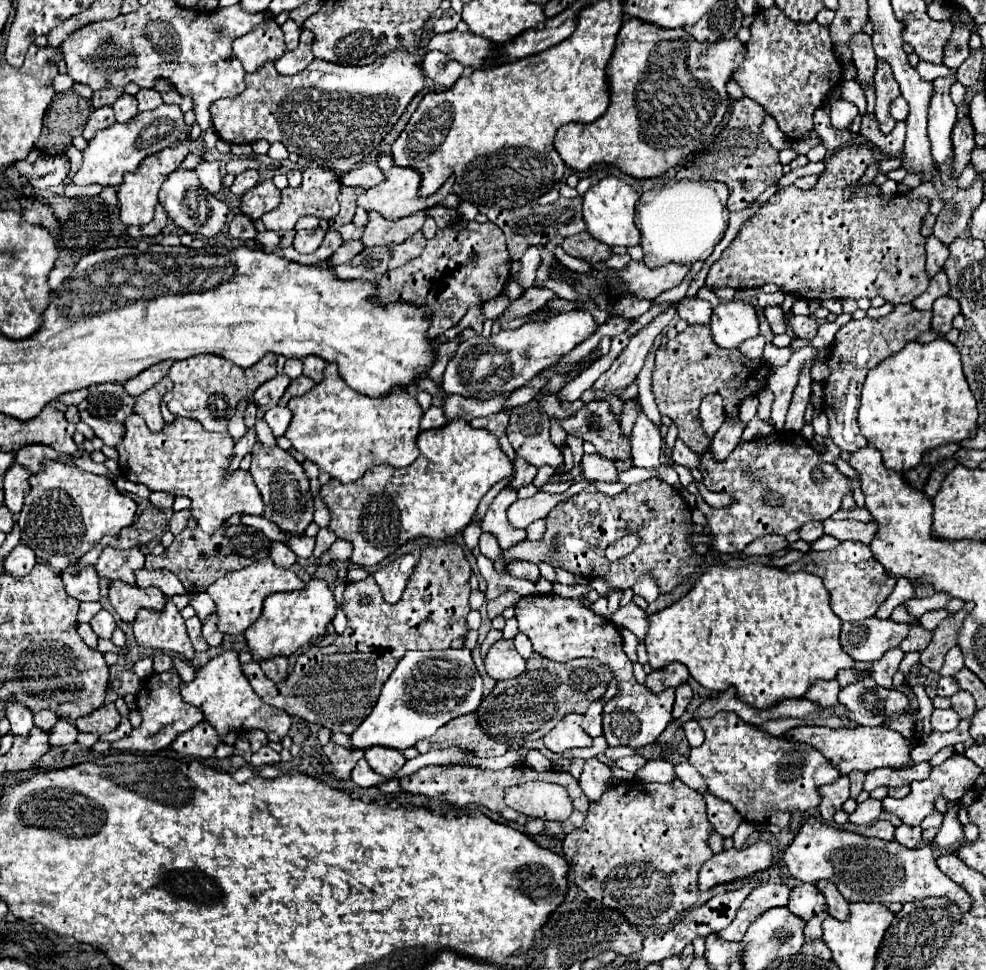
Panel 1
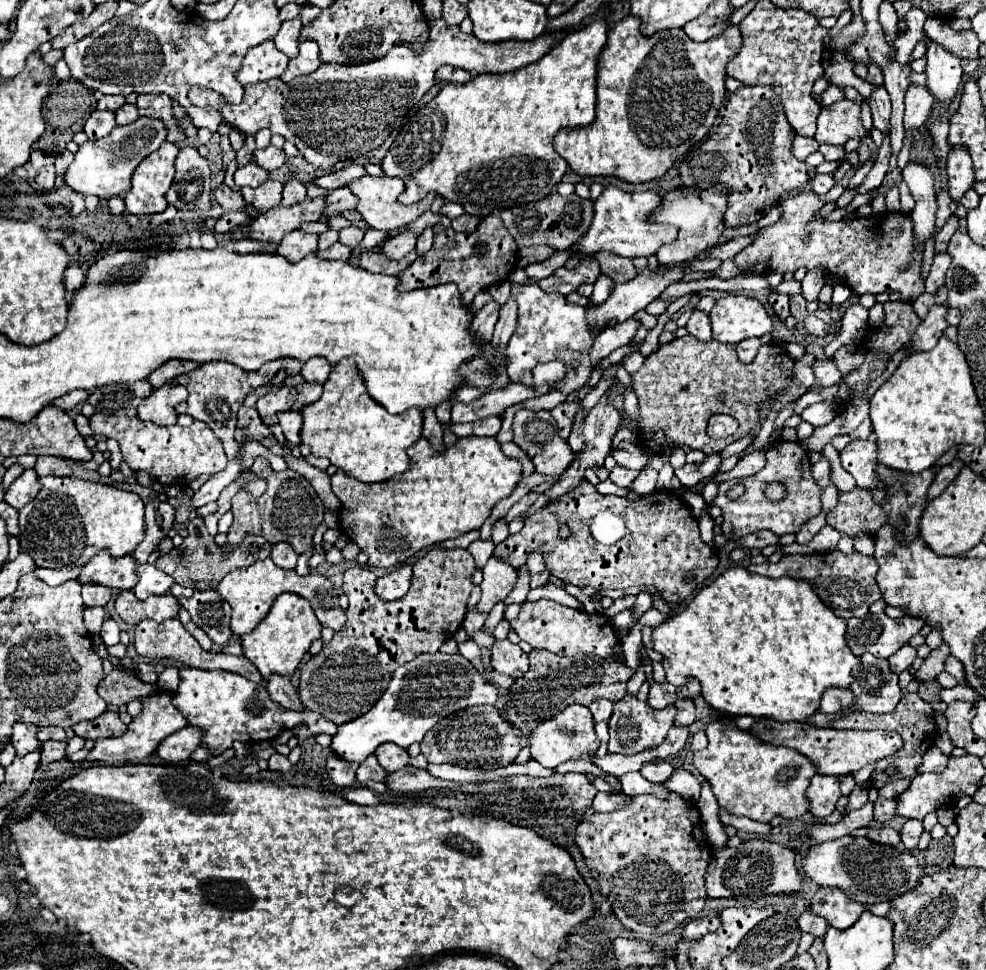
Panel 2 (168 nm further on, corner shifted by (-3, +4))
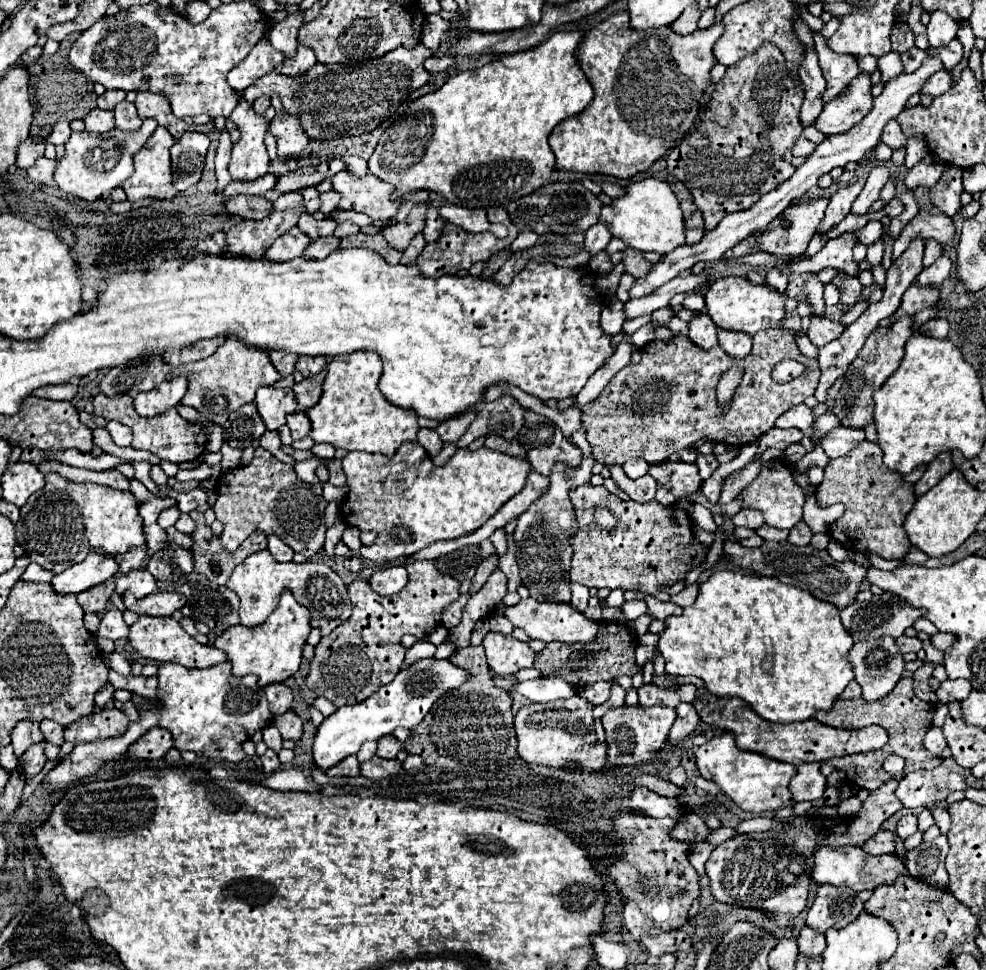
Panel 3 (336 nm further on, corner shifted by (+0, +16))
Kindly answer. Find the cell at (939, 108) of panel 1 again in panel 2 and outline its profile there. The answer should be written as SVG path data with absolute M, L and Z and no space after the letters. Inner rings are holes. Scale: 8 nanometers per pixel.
M930 40L926 60L928 60L926 86L930 88L936 102L950 102L956 96L958 86L962 82L960 58L954 56L952 52L948 52L938 42Z

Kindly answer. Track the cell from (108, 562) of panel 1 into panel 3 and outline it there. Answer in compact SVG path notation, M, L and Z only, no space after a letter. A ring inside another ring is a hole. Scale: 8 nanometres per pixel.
M89 552L87 558L75 566L69 566L61 574L57 574L51 584L55 592L67 594L67 592L83 592L95 584L101 584L109 578L113 578L119 572L119 564L115 558L107 554Z

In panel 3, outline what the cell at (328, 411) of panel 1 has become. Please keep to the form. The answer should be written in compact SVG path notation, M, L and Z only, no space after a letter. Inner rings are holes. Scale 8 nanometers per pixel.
M353 352L341 358L333 358L327 364L327 376L319 404L307 410L311 420L309 436L317 444L327 442L333 448L343 448L347 452L379 452L389 458L405 440L417 440L419 424L415 410L405 410L387 402L377 388L379 376L381 358L375 352Z

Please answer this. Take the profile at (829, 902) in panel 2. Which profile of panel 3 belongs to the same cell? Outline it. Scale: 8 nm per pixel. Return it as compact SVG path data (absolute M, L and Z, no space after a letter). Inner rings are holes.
M823 884L817 888L811 908L807 910L807 926L825 932L829 928L845 928L863 910L863 902L851 888L835 888Z

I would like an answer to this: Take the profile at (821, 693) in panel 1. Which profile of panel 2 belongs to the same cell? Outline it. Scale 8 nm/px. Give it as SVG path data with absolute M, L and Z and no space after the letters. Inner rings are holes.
M830 688L830 692L826 696L822 696L820 710L826 712L826 714L838 714L838 712L850 710L850 708L856 708L852 690L836 690L836 688Z

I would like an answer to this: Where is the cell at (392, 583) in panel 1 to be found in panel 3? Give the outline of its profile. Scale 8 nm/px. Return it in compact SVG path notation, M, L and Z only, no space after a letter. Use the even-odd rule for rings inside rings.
M397 566L397 568L379 570L379 572L375 572L369 578L369 584L381 596L397 594L407 584L407 568L405 566Z

